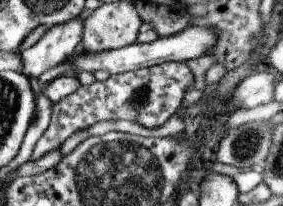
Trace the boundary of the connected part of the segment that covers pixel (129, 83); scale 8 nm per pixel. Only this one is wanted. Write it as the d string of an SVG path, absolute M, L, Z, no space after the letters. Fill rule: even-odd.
M168 61L161 65L146 67L127 73L110 75L105 82L82 85L67 98L53 104L51 124L37 144L31 161L59 149L67 138L76 132L89 129L97 122L124 120L148 129L161 127L179 108L185 88L194 84L194 76L185 61Z

